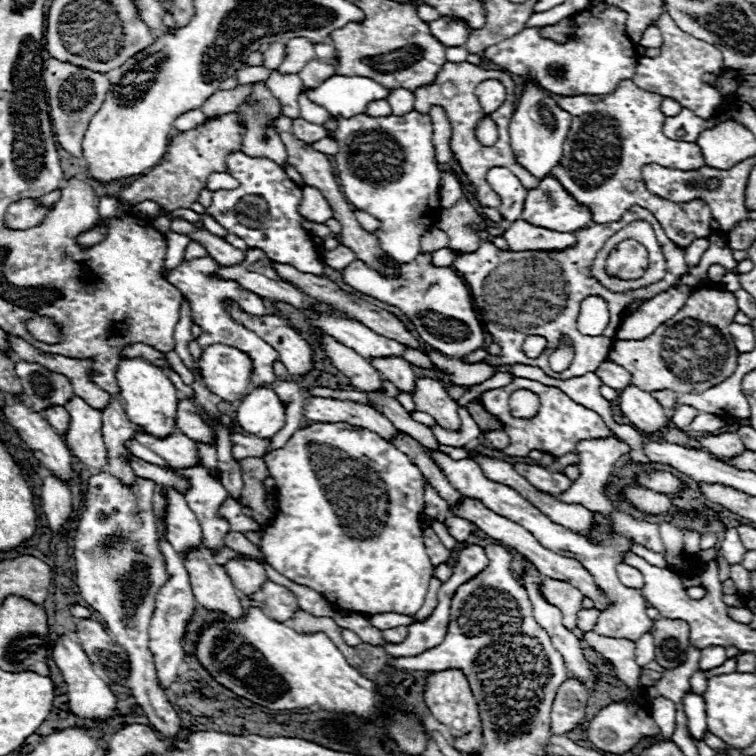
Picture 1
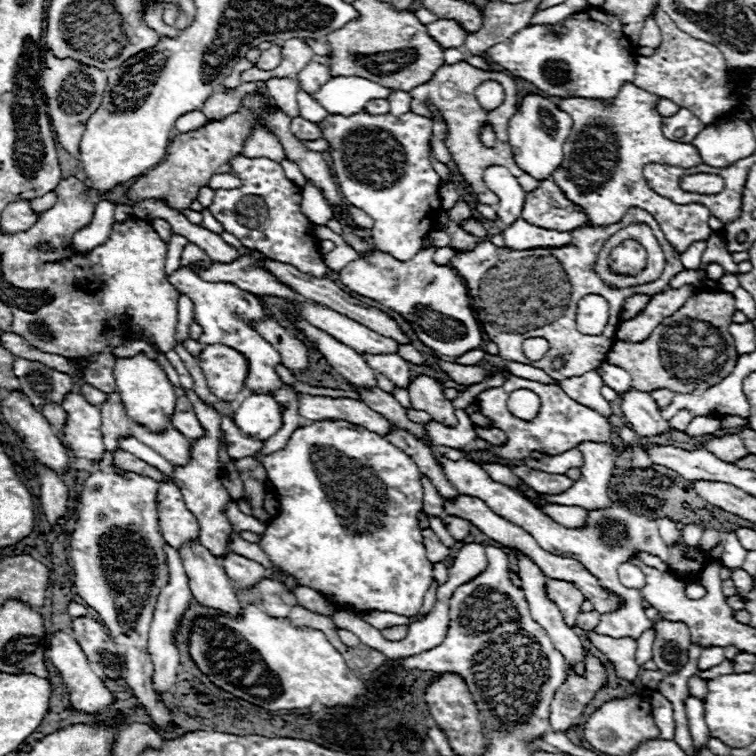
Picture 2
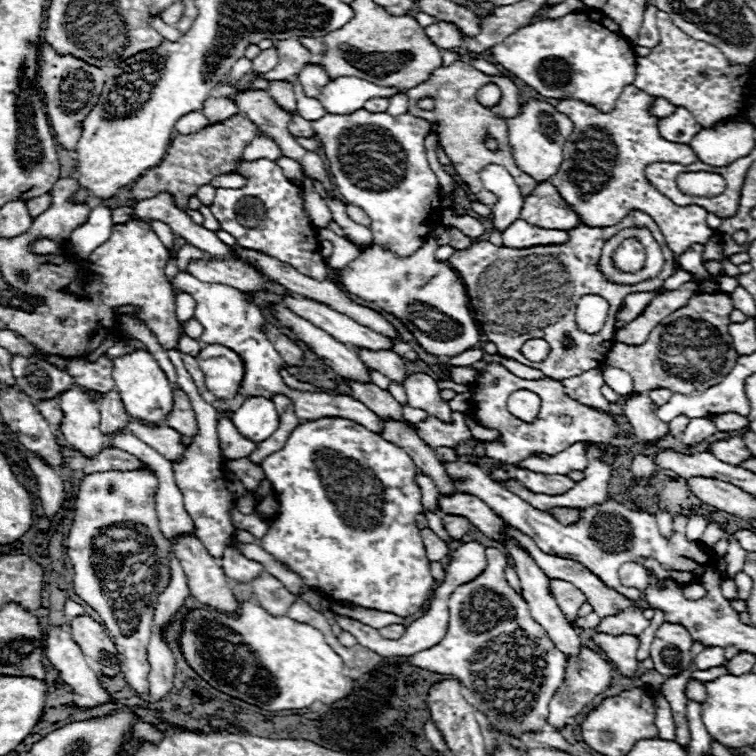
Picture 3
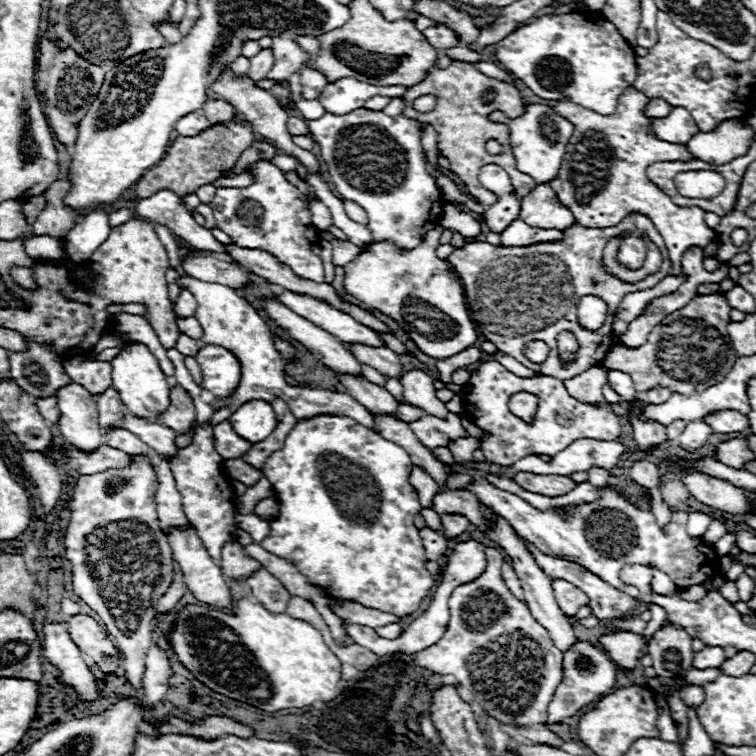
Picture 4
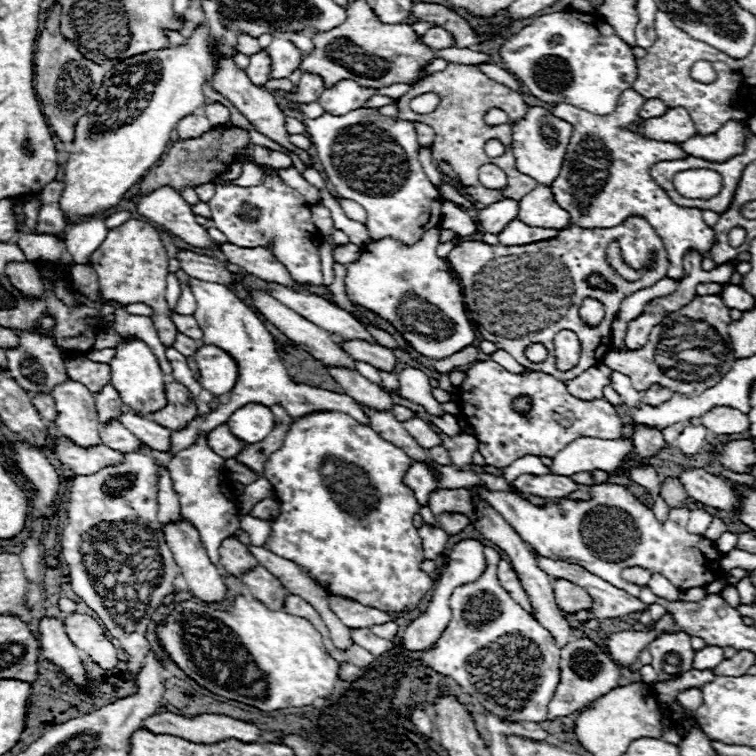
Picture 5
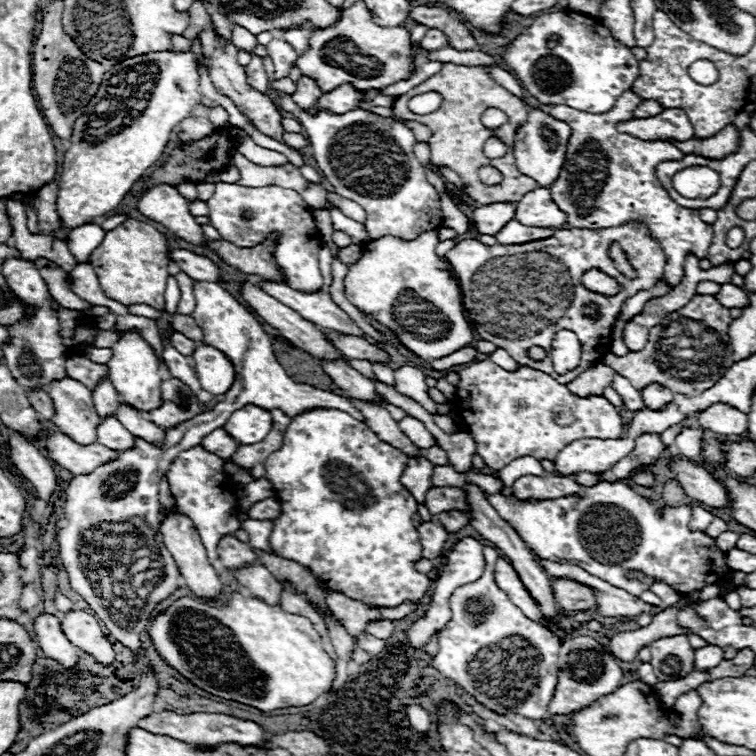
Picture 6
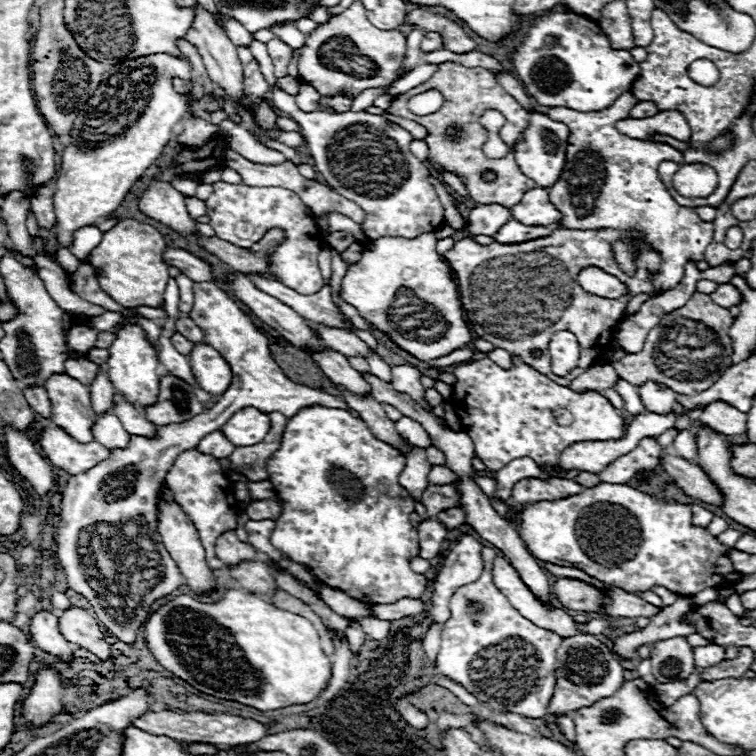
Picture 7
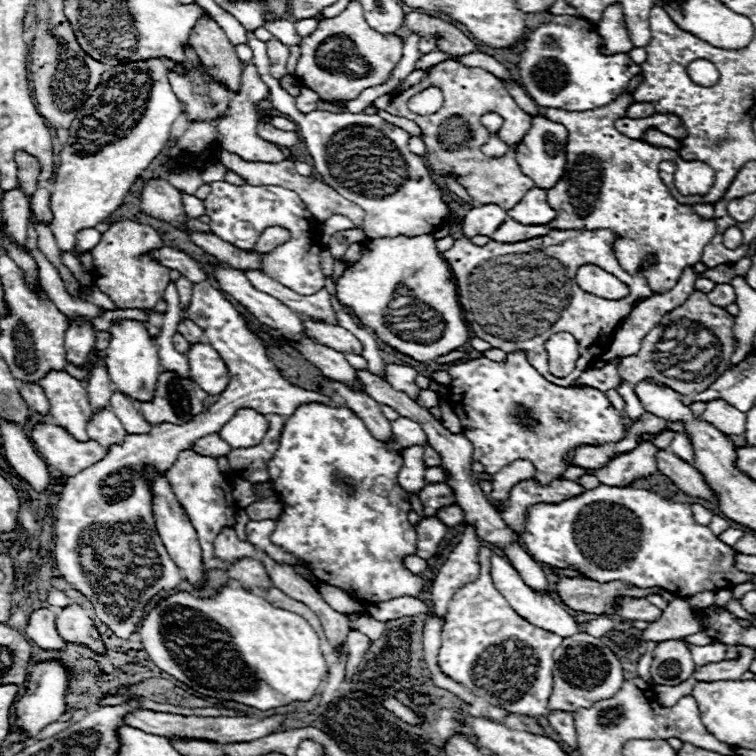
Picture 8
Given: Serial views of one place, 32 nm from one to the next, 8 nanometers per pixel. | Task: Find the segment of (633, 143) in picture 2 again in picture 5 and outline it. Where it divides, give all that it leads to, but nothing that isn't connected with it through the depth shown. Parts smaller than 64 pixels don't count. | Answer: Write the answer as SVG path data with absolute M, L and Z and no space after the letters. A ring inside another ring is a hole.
M634 88L622 92L618 106L612 114L598 116L572 104L554 104L552 114L568 120L574 128L566 156L560 168L560 176L550 184L556 202L570 212L572 224L582 228L610 228L622 224L628 216L644 216L664 240L670 268L670 278L682 278L682 256L688 250L698 250L702 256L714 242L714 230L704 224L702 210L676 206L670 196L652 180L650 166L658 160L684 160L686 154L678 144L658 142L644 138L642 134L630 130L630 124L642 122L638 110L644 106L646 98Z

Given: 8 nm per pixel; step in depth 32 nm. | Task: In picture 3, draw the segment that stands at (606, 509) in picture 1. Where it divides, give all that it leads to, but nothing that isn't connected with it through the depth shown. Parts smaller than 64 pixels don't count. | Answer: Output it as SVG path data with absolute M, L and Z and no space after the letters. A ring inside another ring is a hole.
M586 448L586 456L590 456L590 464L588 468L584 468L584 478L580 482L574 484L574 488L570 488L566 494L562 496L552 496L552 498L542 498L542 494L532 494L530 490L524 490L522 485L516 480L501 482L500 484L518 494L526 502L534 504L534 508L538 510L548 510L550 506L578 506L578 508L586 508L586 506L594 506L594 504L602 504L602 500L606 500L608 496L608 470L612 470L612 466L608 462L602 460L604 452L600 448Z

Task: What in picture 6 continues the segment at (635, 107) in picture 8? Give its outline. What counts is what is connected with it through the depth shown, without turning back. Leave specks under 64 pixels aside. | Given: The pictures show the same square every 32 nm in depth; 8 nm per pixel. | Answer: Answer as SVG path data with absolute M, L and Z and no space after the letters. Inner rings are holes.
M644 100L636 110L634 110L634 116L636 118L650 118L650 116L658 116L662 114L662 104L658 104L656 100Z

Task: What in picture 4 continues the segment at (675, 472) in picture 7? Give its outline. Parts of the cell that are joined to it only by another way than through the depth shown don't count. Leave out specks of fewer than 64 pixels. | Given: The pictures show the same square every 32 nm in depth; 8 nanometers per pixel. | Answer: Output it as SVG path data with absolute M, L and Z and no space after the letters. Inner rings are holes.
M690 474L690 476L684 476L682 482L686 484L688 492L696 500L712 508L718 508L730 514L740 514L740 516L746 516L752 508L752 500L748 498L748 494L726 480L718 480L706 474Z

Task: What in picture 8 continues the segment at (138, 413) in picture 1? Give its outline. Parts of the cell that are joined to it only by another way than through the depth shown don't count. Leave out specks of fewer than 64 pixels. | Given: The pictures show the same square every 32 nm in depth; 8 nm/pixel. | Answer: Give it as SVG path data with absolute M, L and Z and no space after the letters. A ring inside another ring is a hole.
M134 320L114 322L108 332L112 334L112 340L110 340L110 346L106 348L104 364L108 368L108 376L112 384L134 402L150 402L156 392L158 366L160 366L156 340L152 340L146 328Z

